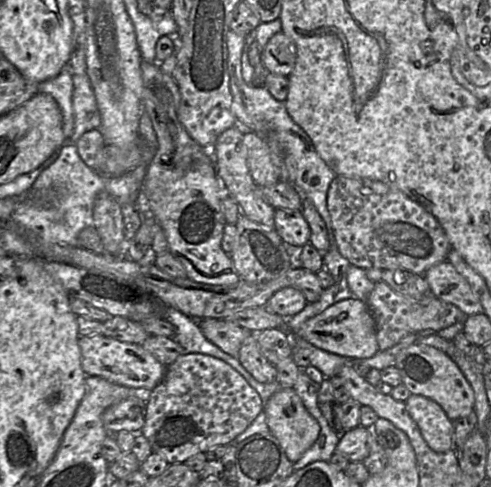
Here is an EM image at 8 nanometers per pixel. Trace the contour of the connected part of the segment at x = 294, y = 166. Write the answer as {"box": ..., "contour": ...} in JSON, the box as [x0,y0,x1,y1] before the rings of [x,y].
{"box":[227,18,337,244],"contour":[[[280,18],[272,22],[261,22],[259,26],[248,35],[239,35],[229,29],[227,33],[227,67],[230,91],[232,94],[232,112],[236,116],[237,123],[245,131],[252,131],[260,138],[263,138],[265,135],[277,135],[284,148],[285,165],[289,182],[301,192],[303,197],[309,199],[313,203],[325,222],[328,239],[333,238],[335,244],[337,244],[331,216],[327,208],[328,189],[330,183],[337,175],[317,153],[307,133],[290,117],[285,102],[280,102],[272,97],[265,86],[251,86],[254,72],[254,68],[250,64],[248,56],[251,44],[257,41],[259,44],[259,53],[261,54],[269,39],[280,31],[282,31]]]}

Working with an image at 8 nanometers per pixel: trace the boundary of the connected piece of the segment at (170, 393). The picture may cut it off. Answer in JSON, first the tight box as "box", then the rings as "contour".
{"box":[141,353,263,464],"contour":[[[185,353],[167,366],[163,380],[152,389],[146,402],[145,424],[141,434],[149,441],[153,452],[160,454],[169,464],[184,463],[198,453],[232,443],[263,409],[258,392],[228,363],[211,355]]]}

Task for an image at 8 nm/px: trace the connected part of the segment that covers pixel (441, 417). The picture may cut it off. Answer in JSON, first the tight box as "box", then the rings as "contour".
{"box":[405,394,454,453],"contour":[[[410,394],[405,405],[433,451],[444,453],[454,448],[453,422],[438,403],[421,395]]]}

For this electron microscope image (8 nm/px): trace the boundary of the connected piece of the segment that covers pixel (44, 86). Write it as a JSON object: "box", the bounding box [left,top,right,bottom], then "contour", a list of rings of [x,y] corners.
{"box":[38,66,74,141],"contour":[[[68,66],[56,77],[40,82],[38,94],[51,95],[57,102],[62,114],[63,134],[68,141],[73,134],[74,117],[72,107],[73,80]]]}

